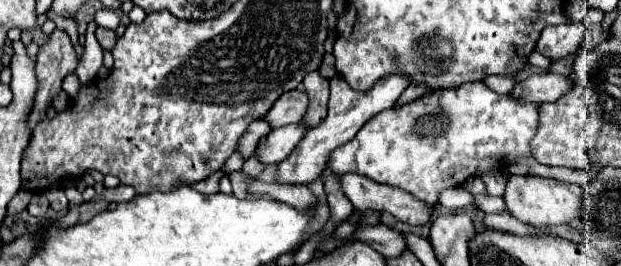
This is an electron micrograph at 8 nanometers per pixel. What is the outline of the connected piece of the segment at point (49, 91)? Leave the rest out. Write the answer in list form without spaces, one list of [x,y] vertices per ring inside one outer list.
[[[55,29],[51,33],[51,45],[47,49],[39,49],[35,75],[37,75],[37,95],[35,95],[35,115],[29,117],[29,129],[33,131],[41,119],[47,115],[47,107],[53,97],[61,91],[61,83],[65,75],[73,73],[79,59],[71,45],[69,35],[63,29]]]

